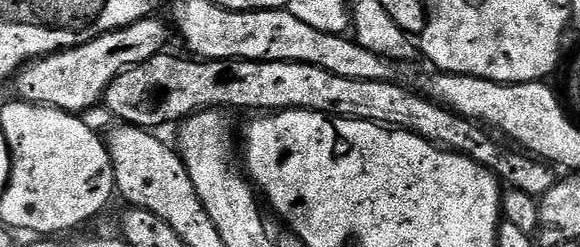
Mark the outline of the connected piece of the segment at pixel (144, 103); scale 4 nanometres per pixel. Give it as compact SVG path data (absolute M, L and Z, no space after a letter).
M161 53L150 57L150 61L146 61L142 65L130 68L129 71L124 71L118 77L114 77L114 81L110 81L110 85L104 91L102 100L103 106L108 106L108 111L112 115L117 115L120 118L119 122L124 125L131 125L133 127L142 127L145 129L160 129L156 127L164 127L167 123L173 125L179 124L181 121L188 118L189 115L195 115L197 111L206 111L209 109L229 109L228 107L241 107L244 111L256 111L252 113L275 113L278 111L317 111L323 115L334 115L338 119L361 119L367 123L378 123L389 129L399 129L402 131L409 131L418 137L422 137L427 143L434 143L438 147L444 148L445 151L456 151L459 155L465 155L474 160L478 165L488 168L501 184L507 185L511 190L521 191L527 195L535 195L537 197L546 194L558 181L557 176L552 176L553 168L545 163L543 159L535 158L523 150L511 149L507 151L503 147L505 144L499 138L491 139L487 135L489 132L485 130L481 124L471 120L465 119L463 115L458 115L454 111L448 110L447 107L442 107L438 103L432 102L431 99L425 97L423 94L417 93L415 95L412 91L407 91L404 87L399 87L399 82L393 81L387 83L386 81L350 81L350 77L338 77L334 73L330 73L326 69L322 69L318 65L310 65L309 63L295 63L294 61L250 61L249 59L205 59L203 61L195 57L183 57L179 59L176 55L168 55L169 53Z

